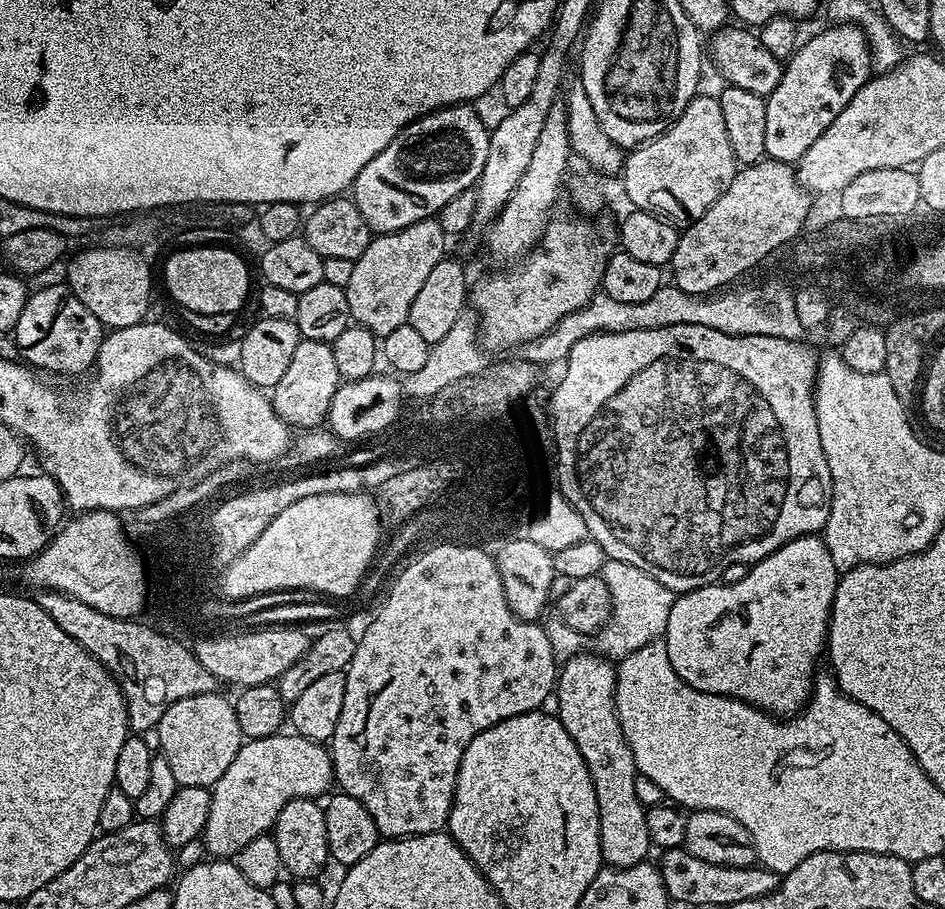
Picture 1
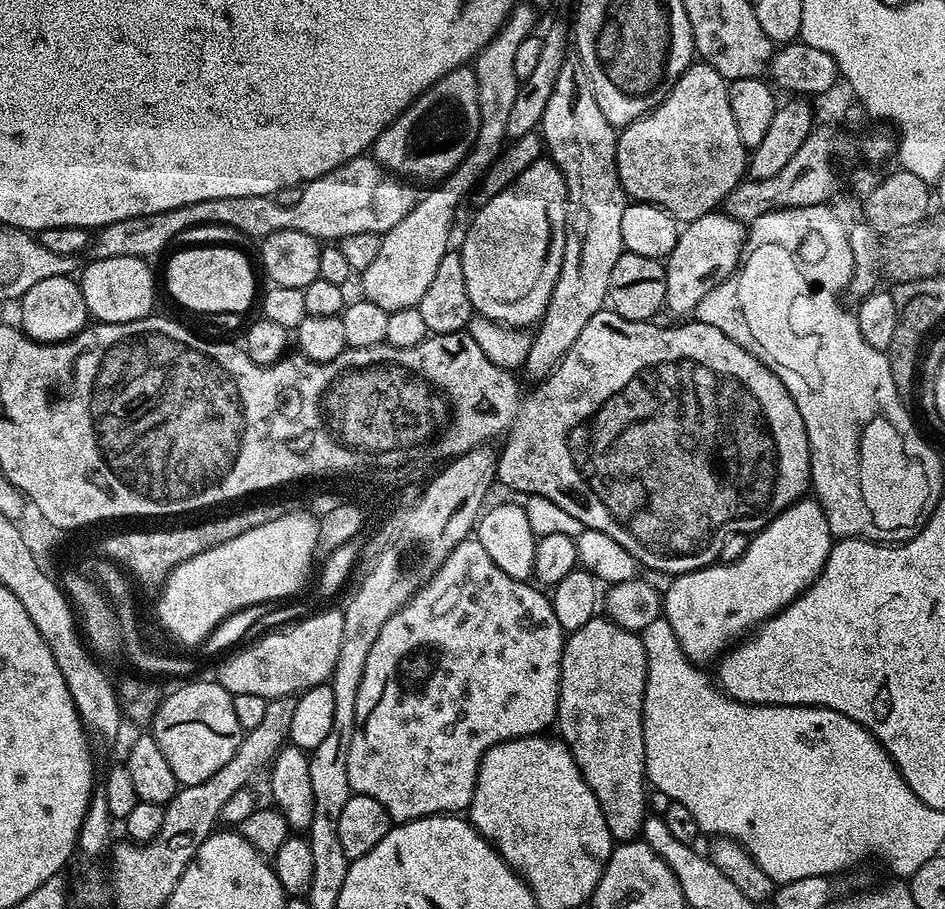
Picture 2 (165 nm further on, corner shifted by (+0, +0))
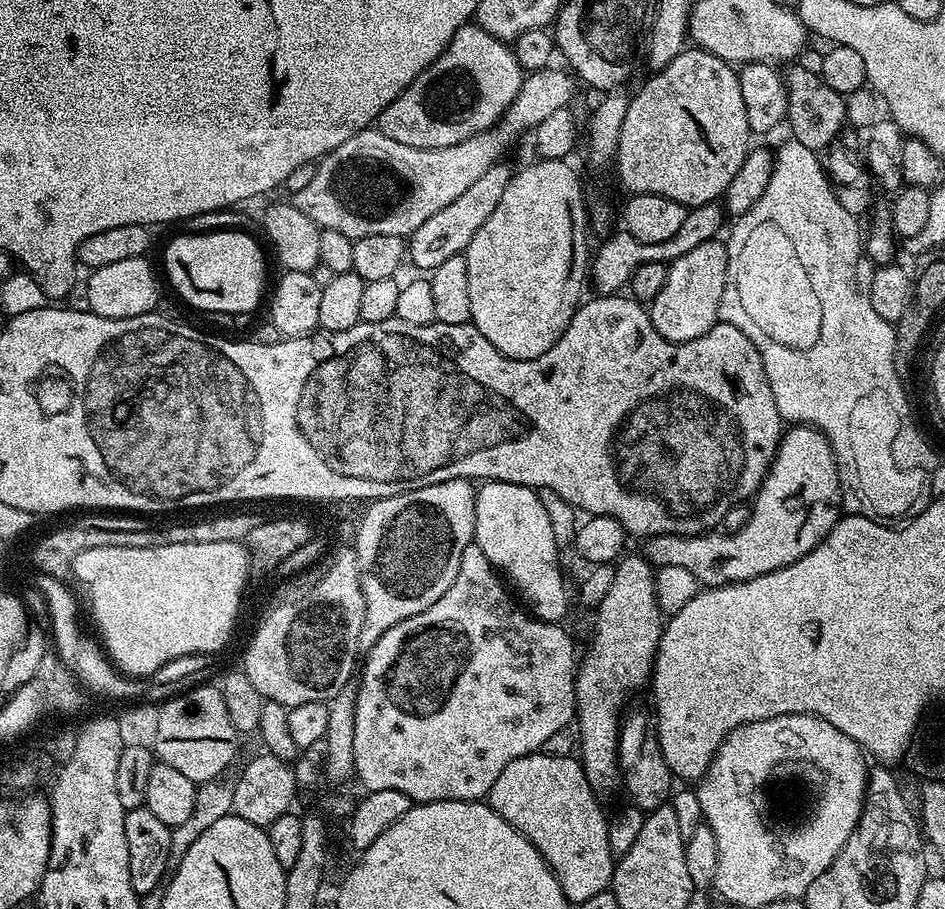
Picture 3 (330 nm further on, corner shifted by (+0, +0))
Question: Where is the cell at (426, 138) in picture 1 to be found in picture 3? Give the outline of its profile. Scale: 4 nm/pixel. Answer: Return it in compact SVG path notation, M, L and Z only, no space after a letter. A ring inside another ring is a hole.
M475 22L466 23L450 38L444 53L382 110L375 127L386 138L406 142L406 146L454 146L498 123L505 108L514 102L525 75L513 49L505 41L486 34Z

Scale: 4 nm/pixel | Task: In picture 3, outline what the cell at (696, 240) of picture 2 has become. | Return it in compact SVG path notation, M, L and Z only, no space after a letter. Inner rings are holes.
M720 238L702 242L702 246L694 246L690 254L682 254L682 258L667 265L666 282L650 302L652 325L664 340L675 344L690 342L694 338L702 338L706 330L718 323L727 265L728 246Z

